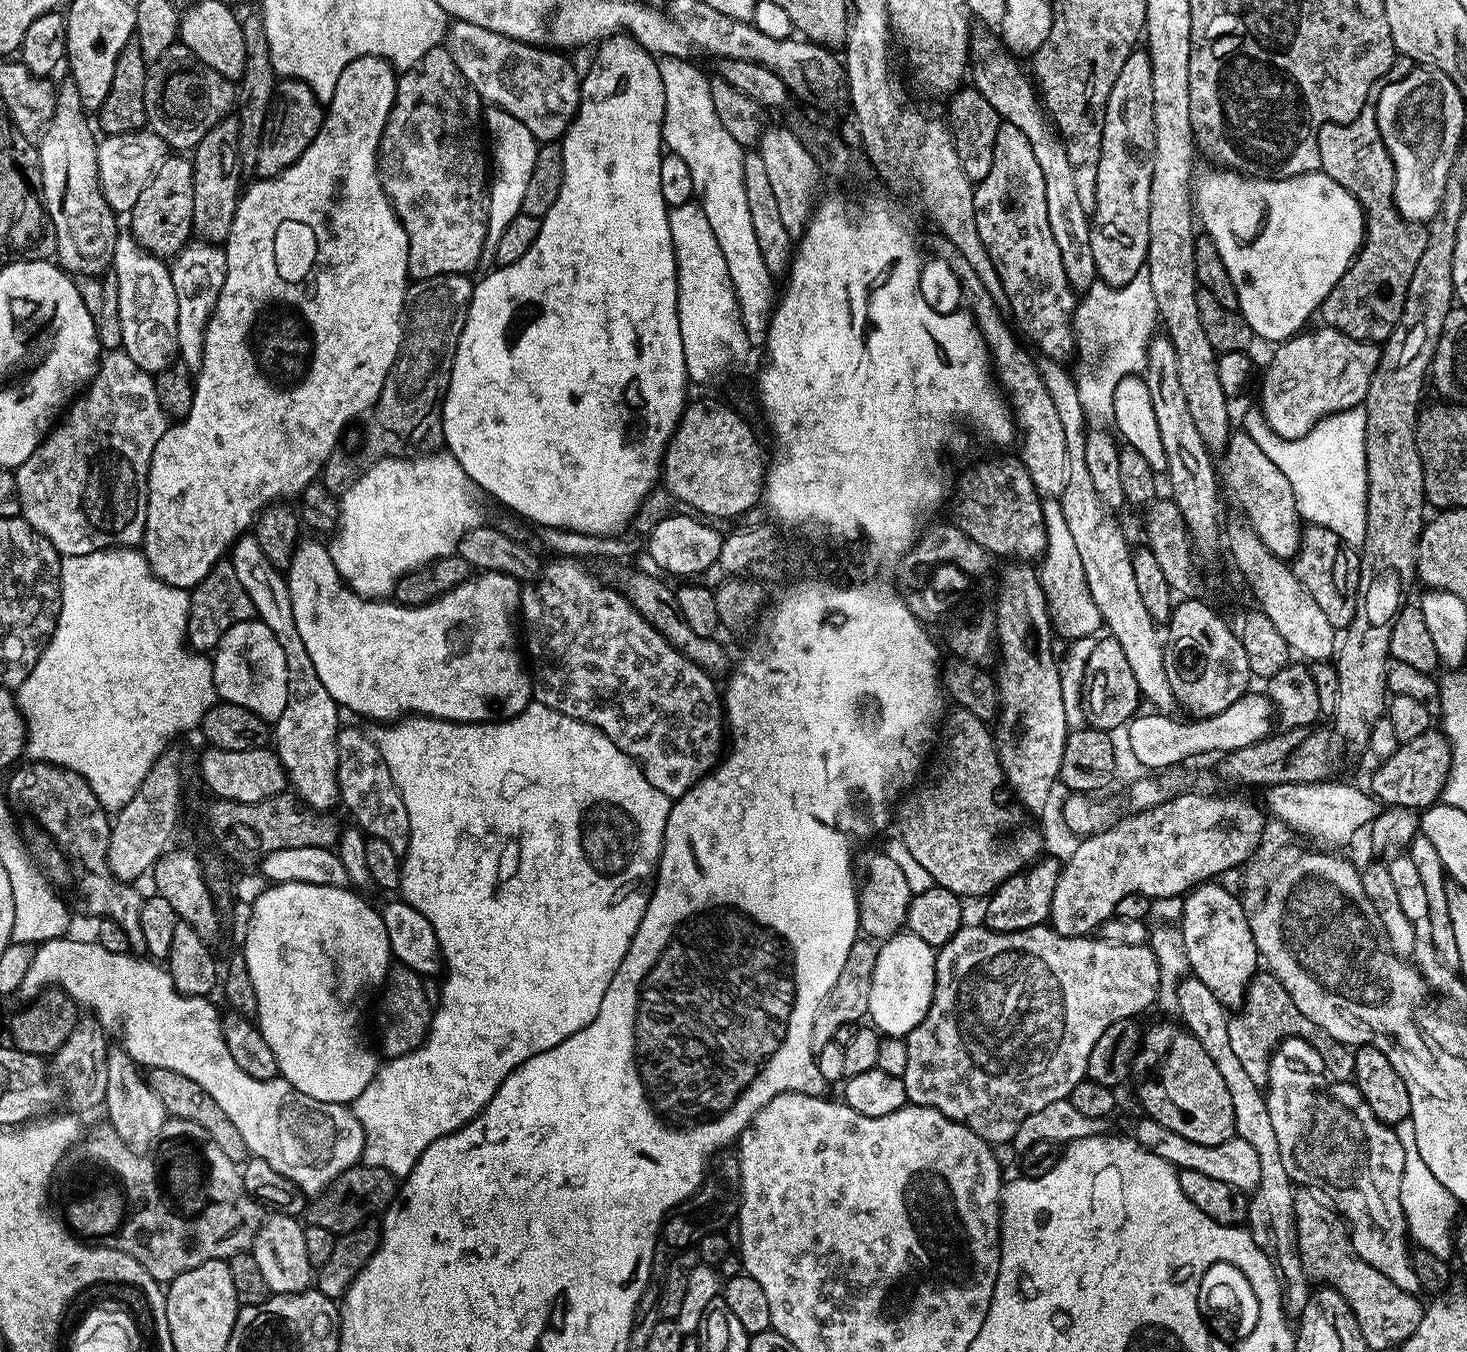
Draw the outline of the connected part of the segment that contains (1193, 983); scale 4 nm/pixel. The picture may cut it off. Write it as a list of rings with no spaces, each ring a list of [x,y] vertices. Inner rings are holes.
[[[1189,975],[1180,982],[1177,990],[1180,1007],[1179,1019],[1188,1031],[1202,1042],[1202,1050],[1214,1058],[1214,1066],[1218,1066],[1218,1074],[1226,1082],[1226,1090],[1230,1090],[1230,1099],[1234,1102],[1234,1126],[1236,1135],[1241,1136],[1254,1150],[1258,1150],[1258,1166],[1262,1166],[1262,1174],[1258,1186],[1251,1193],[1248,1201],[1249,1215],[1246,1227],[1252,1233],[1256,1247],[1265,1252],[1270,1259],[1276,1261],[1280,1248],[1298,1248],[1296,1239],[1296,1202],[1297,1197],[1292,1196],[1294,1185],[1292,1179],[1286,1174],[1286,1166],[1282,1166],[1282,1154],[1278,1154],[1278,1138],[1274,1134],[1274,1126],[1270,1122],[1270,1114],[1266,1106],[1266,1095],[1246,1074],[1242,1062],[1234,1054],[1230,1046],[1230,1030],[1228,1029],[1229,1013],[1218,998],[1210,992],[1205,983],[1200,982],[1196,976]],[[1184,1019],[1184,1020],[1183,1020]],[[1230,1066],[1236,1070],[1232,1076]],[[1268,1216],[1277,1216],[1280,1220],[1268,1220]]]

